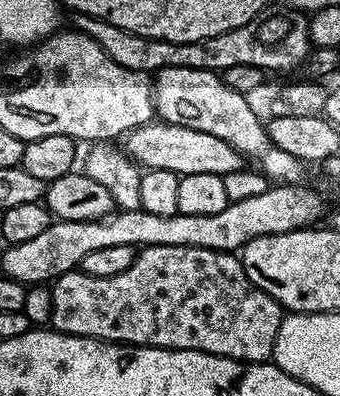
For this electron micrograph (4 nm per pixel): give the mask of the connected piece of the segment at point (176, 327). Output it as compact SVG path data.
M158 245L146 247L136 252L136 259L122 273L114 273L114 277L90 277L85 271L68 271L51 284L52 289L52 321L51 326L63 335L81 335L87 339L103 339L105 343L126 343L134 347L169 347L175 351L205 351L211 355L221 355L227 359L238 359L241 363L266 363L271 360L274 341L278 337L280 323L285 312L280 302L270 293L258 289L250 277L246 277L243 262L235 254L214 249L198 249L182 245Z

